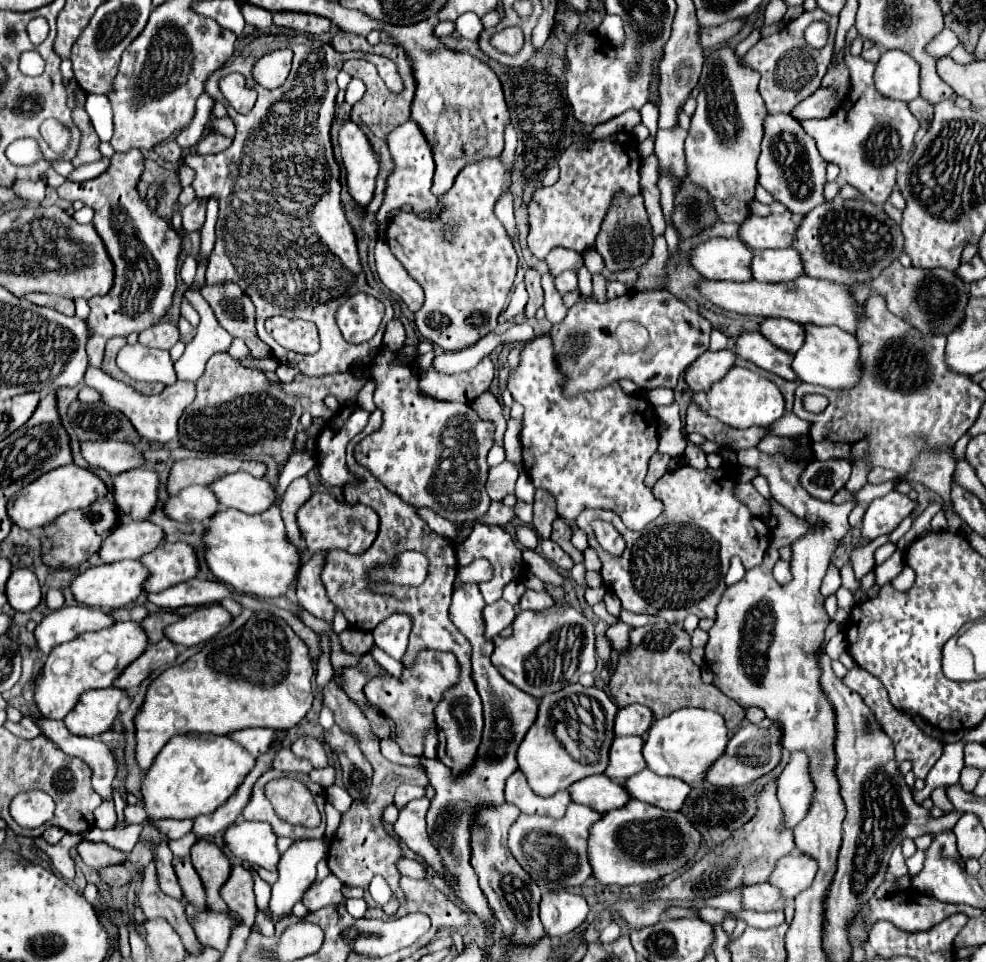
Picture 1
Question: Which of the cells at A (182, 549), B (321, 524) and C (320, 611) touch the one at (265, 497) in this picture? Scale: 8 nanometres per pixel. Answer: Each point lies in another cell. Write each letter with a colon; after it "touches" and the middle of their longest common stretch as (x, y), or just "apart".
A: apart
B: apart
C: apart

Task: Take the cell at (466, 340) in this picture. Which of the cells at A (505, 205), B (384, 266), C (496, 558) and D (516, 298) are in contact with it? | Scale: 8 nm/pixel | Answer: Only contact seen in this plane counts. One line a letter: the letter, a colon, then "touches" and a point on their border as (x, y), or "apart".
A: touches (500, 220)
B: touches (407, 272)
C: apart
D: touches (507, 301)

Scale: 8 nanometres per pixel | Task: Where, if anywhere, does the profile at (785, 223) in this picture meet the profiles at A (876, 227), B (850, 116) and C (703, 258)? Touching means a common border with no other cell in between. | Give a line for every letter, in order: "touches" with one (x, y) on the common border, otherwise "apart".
A: touches (793, 236)
B: apart
C: touches (744, 243)

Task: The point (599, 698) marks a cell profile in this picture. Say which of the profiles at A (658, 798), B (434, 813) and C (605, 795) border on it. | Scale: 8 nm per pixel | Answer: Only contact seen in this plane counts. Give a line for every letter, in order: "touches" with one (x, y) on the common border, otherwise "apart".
A: apart
B: touches (526, 733)
C: touches (584, 777)

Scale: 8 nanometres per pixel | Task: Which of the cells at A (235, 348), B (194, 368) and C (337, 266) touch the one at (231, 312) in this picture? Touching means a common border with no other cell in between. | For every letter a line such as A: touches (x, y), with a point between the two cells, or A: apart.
A: touches (244, 343)
B: touches (214, 315)
C: touches (254, 307)

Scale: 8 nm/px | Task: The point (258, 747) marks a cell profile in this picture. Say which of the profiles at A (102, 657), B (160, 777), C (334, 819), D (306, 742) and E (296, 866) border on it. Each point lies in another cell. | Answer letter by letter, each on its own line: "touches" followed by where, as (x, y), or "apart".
A: apart
B: touches (242, 747)
C: apart
D: apart
E: apart

